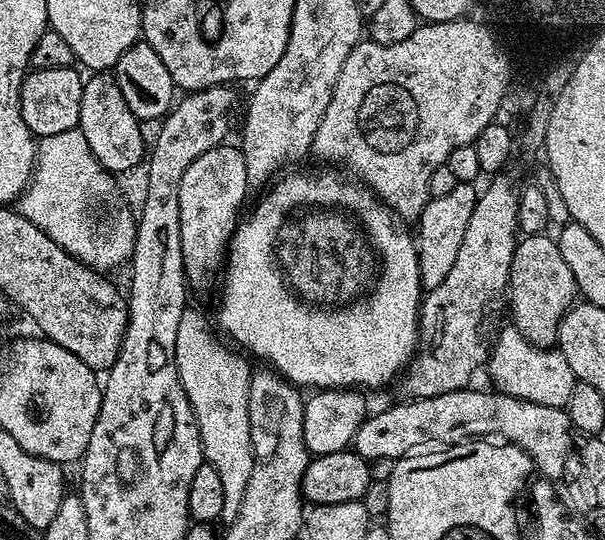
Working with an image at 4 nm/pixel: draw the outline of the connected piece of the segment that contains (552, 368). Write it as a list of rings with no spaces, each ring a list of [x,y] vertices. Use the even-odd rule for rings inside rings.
[[[506,324],[498,332],[497,339],[492,339],[487,359],[488,370],[490,380],[497,385],[494,387],[500,393],[551,408],[565,407],[567,400],[571,400],[571,388],[575,388],[578,382],[566,357],[557,348],[536,347],[512,324]]]

